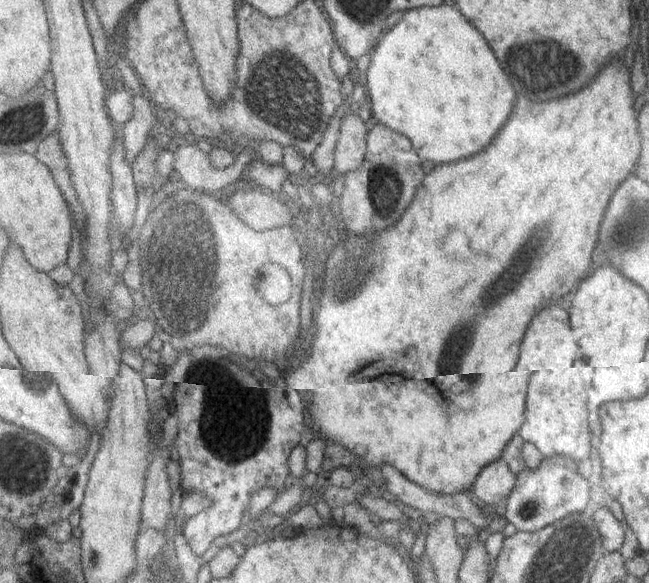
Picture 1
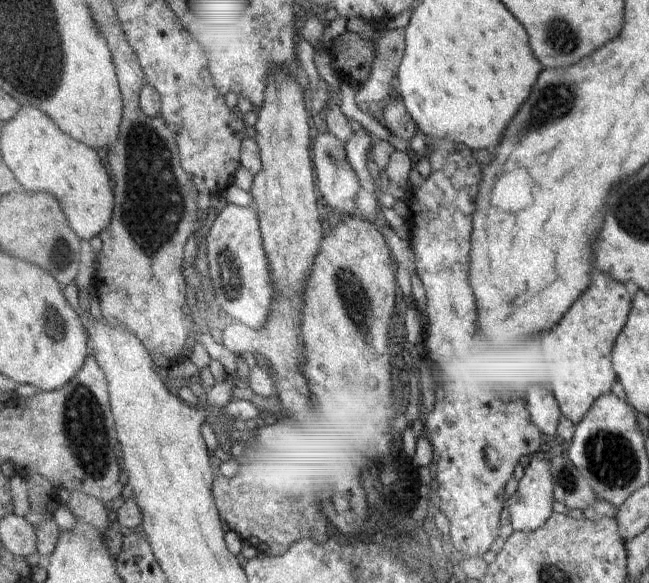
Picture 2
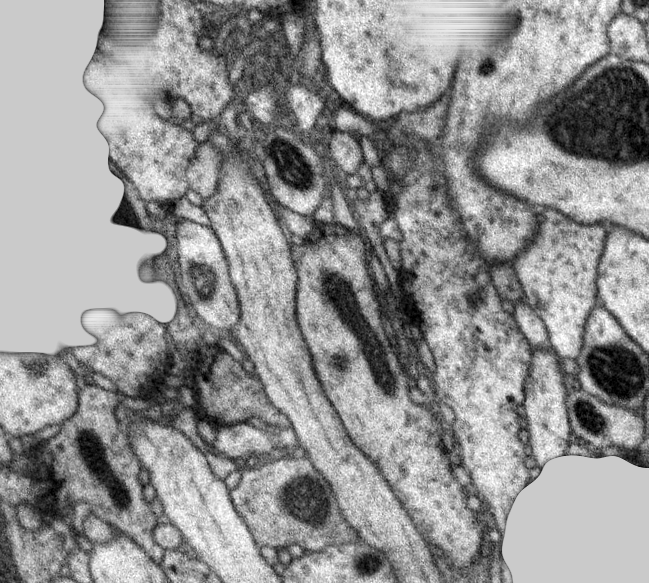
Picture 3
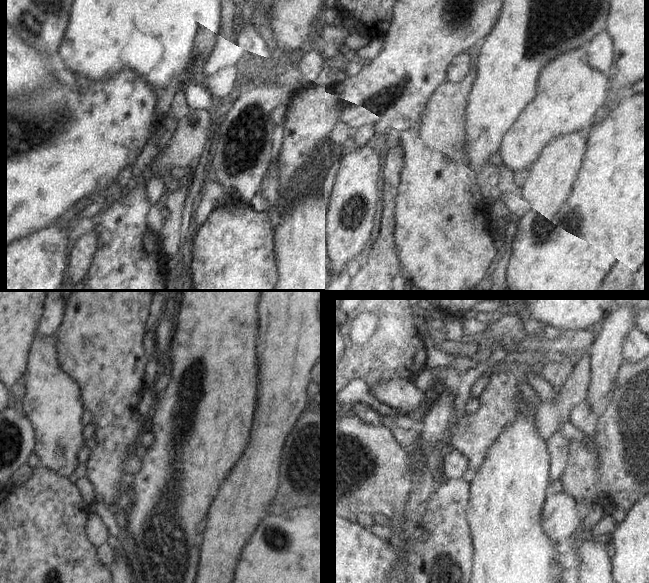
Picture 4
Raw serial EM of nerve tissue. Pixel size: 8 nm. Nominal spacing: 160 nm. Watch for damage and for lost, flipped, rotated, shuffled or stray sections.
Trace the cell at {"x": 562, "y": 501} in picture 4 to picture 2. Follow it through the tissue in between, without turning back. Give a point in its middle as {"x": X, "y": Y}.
{"x": 18, "y": 536}

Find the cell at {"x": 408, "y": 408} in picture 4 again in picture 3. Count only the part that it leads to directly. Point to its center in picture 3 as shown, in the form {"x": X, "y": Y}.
{"x": 241, "y": 441}

